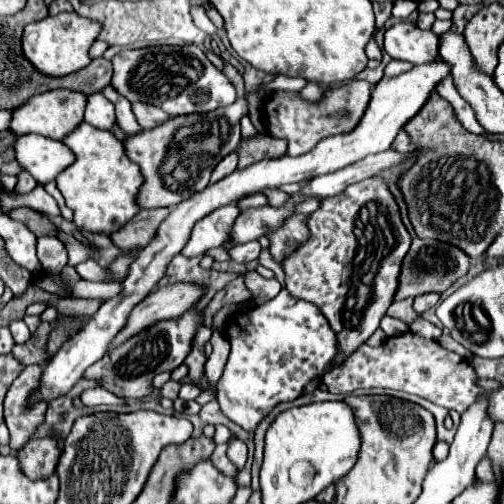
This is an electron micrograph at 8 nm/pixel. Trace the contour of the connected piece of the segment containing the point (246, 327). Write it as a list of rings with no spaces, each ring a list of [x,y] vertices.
[[[285,288],[265,304],[241,310],[239,322],[231,320],[225,334],[231,344],[231,354],[217,384],[217,400],[221,404],[223,414],[249,432],[253,432],[261,418],[267,416],[277,404],[293,402],[295,398],[299,398],[303,394],[303,388],[307,388],[307,384],[311,384],[315,376],[323,380],[327,372],[337,368],[335,358],[339,354],[339,342],[335,340],[335,332],[331,332],[327,318],[323,316],[323,312],[319,312],[315,304],[295,300]]]

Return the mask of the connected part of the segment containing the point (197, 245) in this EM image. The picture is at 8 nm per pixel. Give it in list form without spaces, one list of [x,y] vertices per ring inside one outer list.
[[[223,206],[201,218],[193,226],[191,238],[187,246],[183,246],[181,256],[203,256],[207,250],[219,248],[223,242],[227,242],[231,236],[231,224],[235,222],[235,216],[239,216],[239,212],[241,210],[237,206]]]

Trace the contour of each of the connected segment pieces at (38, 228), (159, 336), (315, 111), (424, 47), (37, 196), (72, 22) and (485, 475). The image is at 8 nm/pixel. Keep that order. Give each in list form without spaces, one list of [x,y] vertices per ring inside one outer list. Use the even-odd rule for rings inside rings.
[[[25,206],[13,208],[9,212],[9,218],[27,224],[35,232],[35,236],[55,236],[55,224],[49,218],[39,216],[39,212],[35,212],[31,208],[25,208]]]
[[[189,312],[177,320],[163,320],[159,324],[153,324],[151,328],[139,332],[119,348],[111,350],[111,354],[103,356],[97,364],[87,368],[83,378],[99,380],[109,392],[117,396],[125,398],[147,396],[151,390],[151,378],[155,374],[175,370],[179,364],[183,364],[185,356],[191,350],[191,340],[199,324],[201,324],[201,312]]]
[[[349,80],[337,88],[325,90],[323,98],[317,102],[303,100],[299,92],[275,92],[273,98],[265,100],[265,132],[273,138],[287,140],[287,154],[299,156],[309,152],[319,140],[333,134],[347,134],[359,124],[367,104],[371,100],[371,84],[365,80]],[[285,96],[285,98],[283,98]],[[285,100],[285,102],[283,102]]]
[[[397,22],[385,32],[383,50],[411,64],[429,64],[439,54],[439,36],[431,30],[421,30],[409,22]]]
[[[37,186],[33,192],[29,192],[29,194],[23,196],[23,202],[25,202],[27,206],[31,206],[31,208],[37,208],[37,210],[47,212],[49,216],[61,216],[59,206],[57,206],[55,200],[45,192],[45,188],[39,188],[39,186]]]
[[[75,12],[47,16],[43,20],[37,20],[25,26],[25,32],[21,38],[23,56],[27,56],[27,60],[35,66],[35,70],[43,72],[45,76],[59,78],[59,76],[73,74],[91,62],[87,52],[89,52],[89,46],[95,42],[99,30],[101,30],[99,22],[87,20]]]
[[[483,456],[483,460],[477,464],[477,478],[481,482],[495,482],[495,472],[493,472],[489,456]]]

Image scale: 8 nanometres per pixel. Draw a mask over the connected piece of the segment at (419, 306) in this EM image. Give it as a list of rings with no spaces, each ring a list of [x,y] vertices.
[[[437,292],[421,294],[421,296],[417,296],[417,298],[415,298],[413,308],[415,308],[415,312],[417,312],[417,314],[423,314],[423,312],[425,312],[425,310],[429,310],[431,306],[435,306],[435,304],[439,302],[439,298],[441,298],[441,294],[437,294]]]

